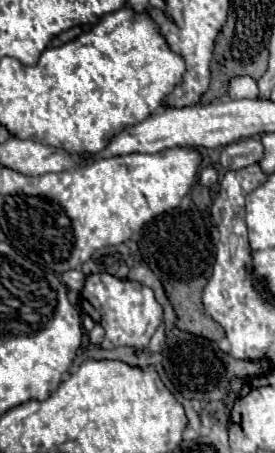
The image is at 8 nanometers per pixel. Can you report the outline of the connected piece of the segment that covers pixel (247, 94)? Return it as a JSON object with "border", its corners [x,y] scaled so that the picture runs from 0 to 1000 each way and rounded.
{"border":[[[844,170],[829,183],[829,214],[836,219],[938,219],[938,183],[902,170]]]}

